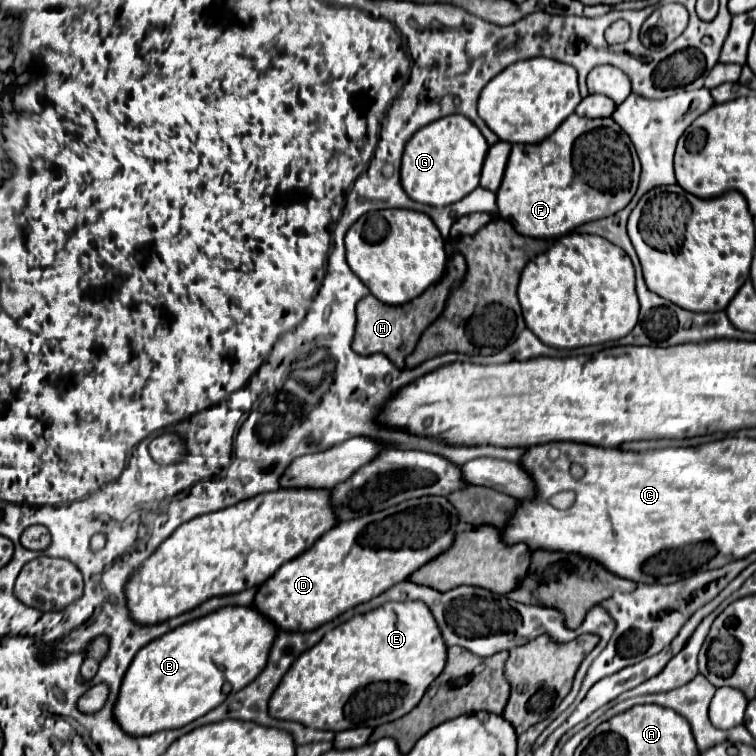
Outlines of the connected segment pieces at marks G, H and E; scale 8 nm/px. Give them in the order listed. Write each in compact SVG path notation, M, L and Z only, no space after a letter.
M451 114L417 130L405 144L401 158L401 186L415 202L449 206L479 186L481 166L489 146L479 128L461 114Z
M455 254L449 264L447 264L447 274L441 282L433 284L431 288L427 288L421 296L417 296L415 300L401 304L401 306L389 306L379 302L375 296L367 294L363 300L359 300L357 304L357 328L355 328L355 338L351 348L361 354L361 356L369 356L369 354L385 354L389 360L393 360L393 364L397 368L405 368L405 358L413 352L419 336L423 334L423 330L443 312L445 300L451 292L451 288L455 284L459 284L459 280L463 278L465 272L465 260L463 256Z
M387 602L367 614L357 614L327 632L319 644L295 660L269 700L269 716L299 722L317 730L349 730L357 726L379 726L411 712L423 698L429 682L439 676L447 660L447 646L439 636L429 608L423 602Z

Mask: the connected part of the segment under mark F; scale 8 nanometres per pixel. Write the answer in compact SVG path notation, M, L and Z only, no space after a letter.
M571 114L551 136L547 136L547 140L539 144L513 144L505 176L495 192L499 216L507 220L521 236L558 238L585 222L613 216L615 212L623 210L637 190L639 172L641 166L633 144L613 118L589 120Z

